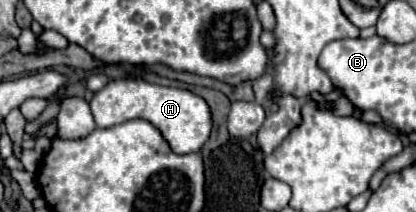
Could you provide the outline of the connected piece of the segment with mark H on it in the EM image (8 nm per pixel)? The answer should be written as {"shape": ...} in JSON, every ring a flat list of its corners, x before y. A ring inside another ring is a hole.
{"shape":[[115,79,109,81,101,91,97,91,91,99,91,113,99,129,107,129,131,119,145,119,159,129,163,139,169,143,171,151,177,155,197,153,211,133,211,109,207,101,187,89,163,87,147,81,129,81]]}

